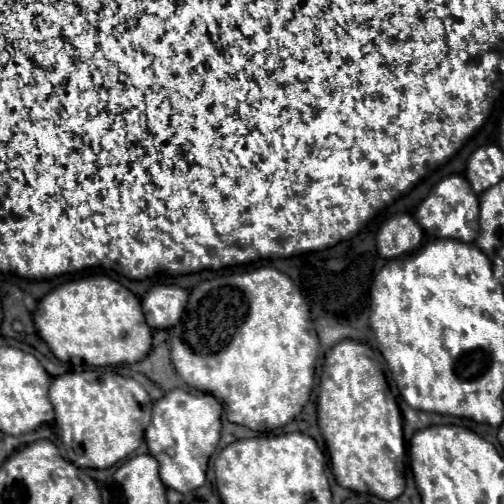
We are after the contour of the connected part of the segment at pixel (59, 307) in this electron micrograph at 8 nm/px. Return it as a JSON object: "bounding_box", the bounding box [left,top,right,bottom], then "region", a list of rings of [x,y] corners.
{"bounding_box":[32,275,152,367],"region":[[[104,275],[80,277],[50,291],[40,299],[32,319],[38,335],[60,361],[78,357],[94,367],[136,363],[146,357],[152,343],[152,329],[144,321],[140,299]]]}

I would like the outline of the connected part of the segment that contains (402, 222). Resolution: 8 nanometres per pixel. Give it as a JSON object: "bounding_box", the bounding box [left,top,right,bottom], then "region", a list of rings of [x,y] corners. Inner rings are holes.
{"bounding_box":[376,213,424,259],"region":[[[404,213],[380,227],[376,235],[376,245],[378,245],[378,253],[384,259],[394,259],[420,247],[422,239],[424,239],[424,231],[416,223],[416,219]]]}

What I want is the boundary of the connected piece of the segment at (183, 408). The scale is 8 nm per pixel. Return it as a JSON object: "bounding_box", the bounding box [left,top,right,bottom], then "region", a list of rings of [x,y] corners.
{"bounding_box":[144,389,222,493],"region":[[[172,389],[152,407],[152,421],[144,433],[150,455],[160,461],[160,479],[166,487],[190,493],[206,481],[208,459],[220,441],[222,403],[210,393]]]}

